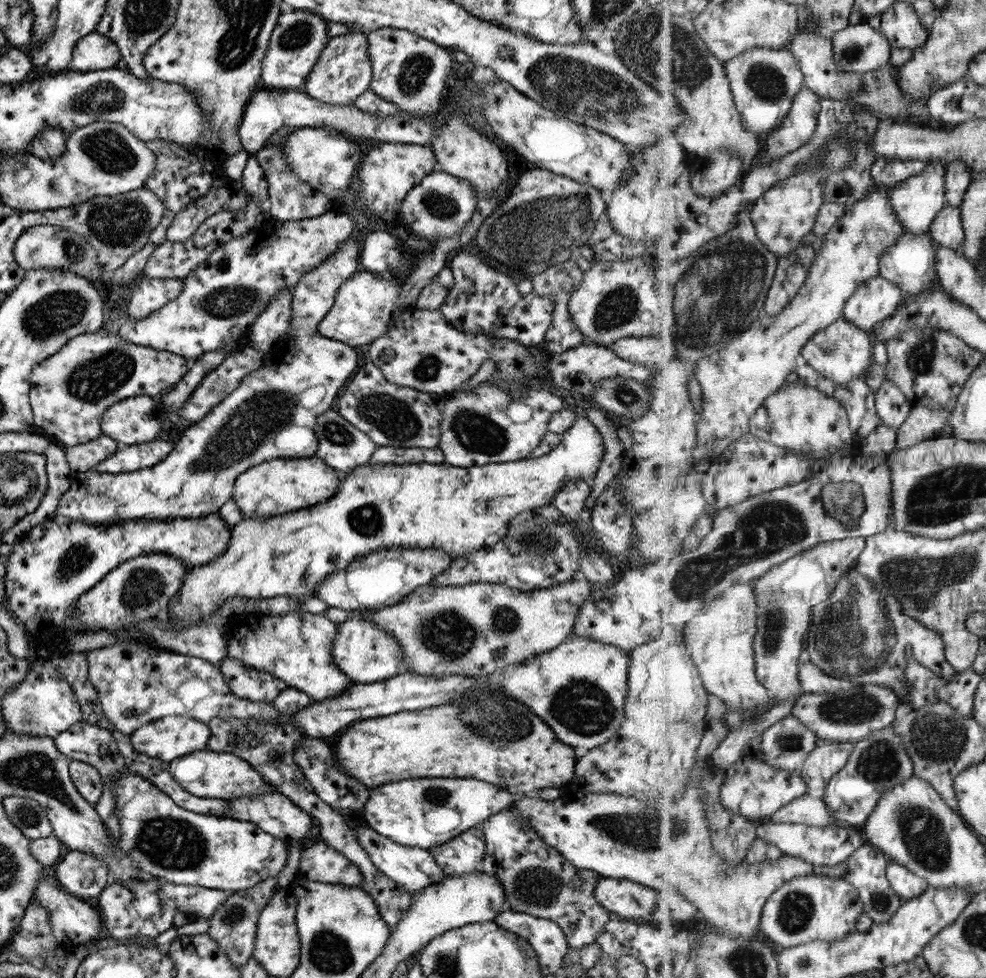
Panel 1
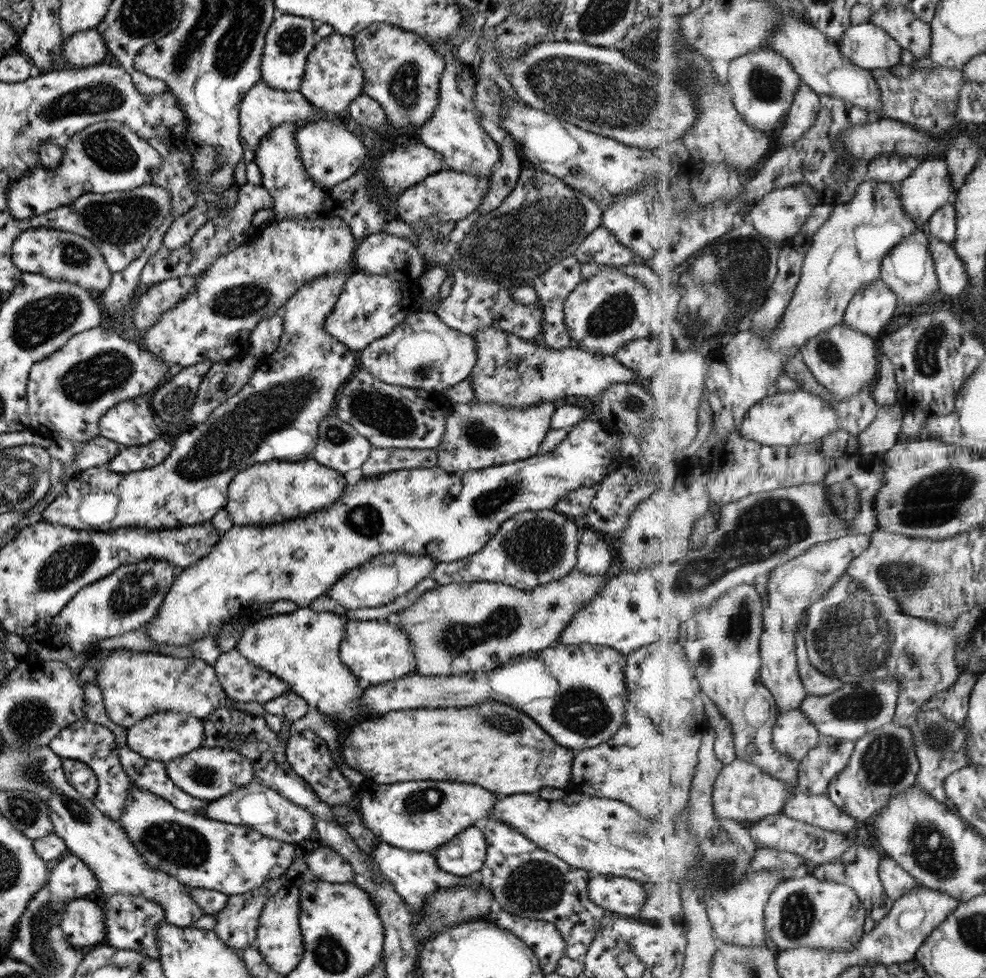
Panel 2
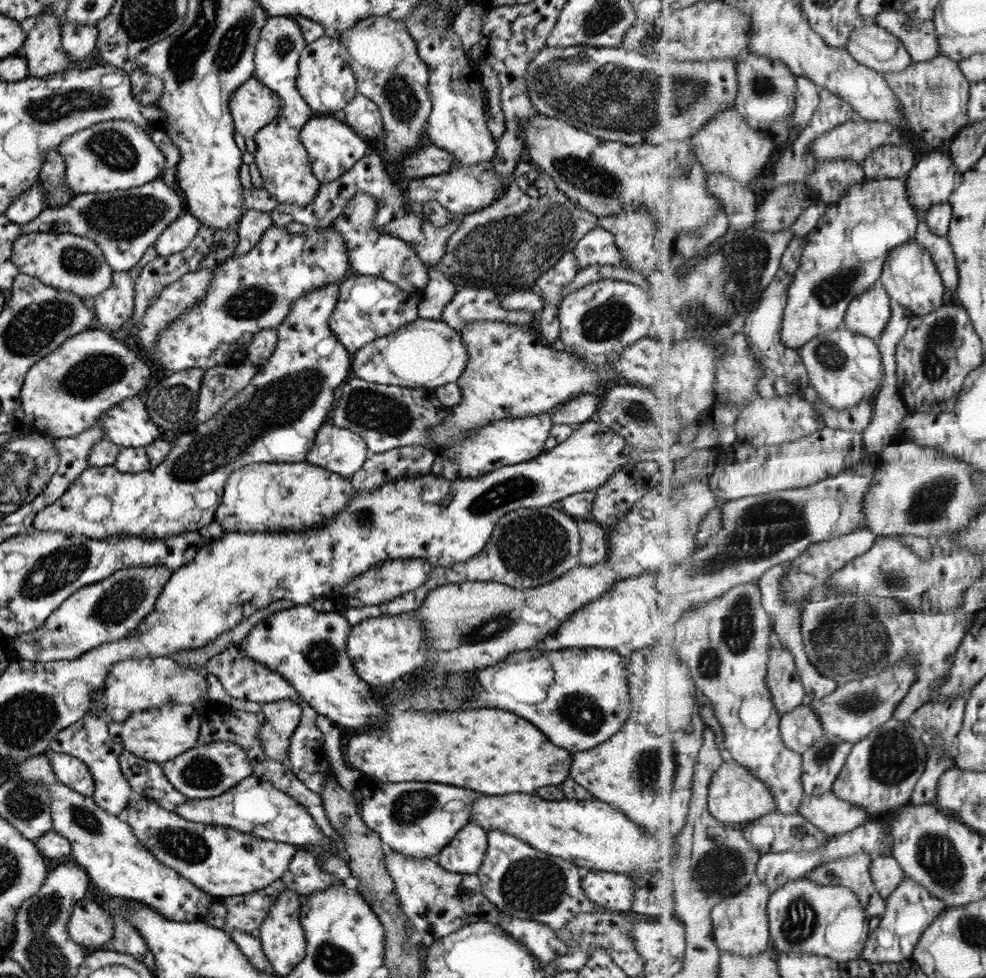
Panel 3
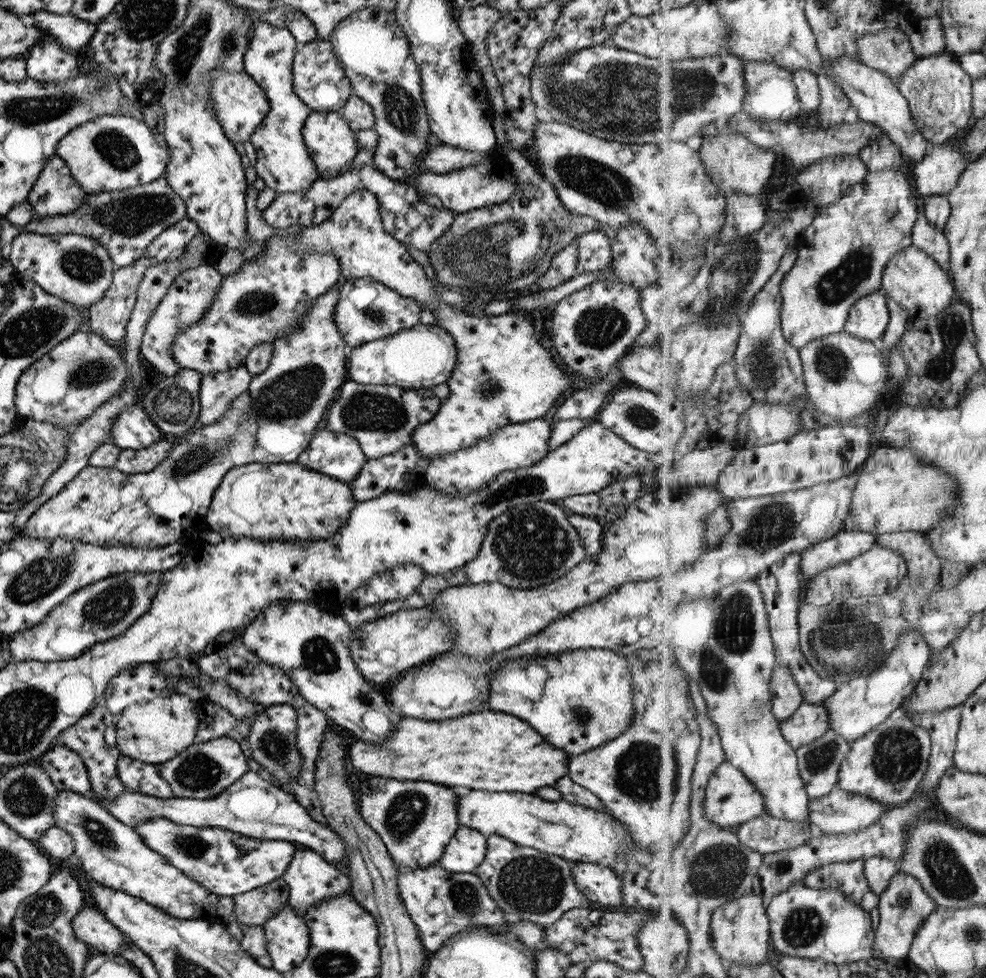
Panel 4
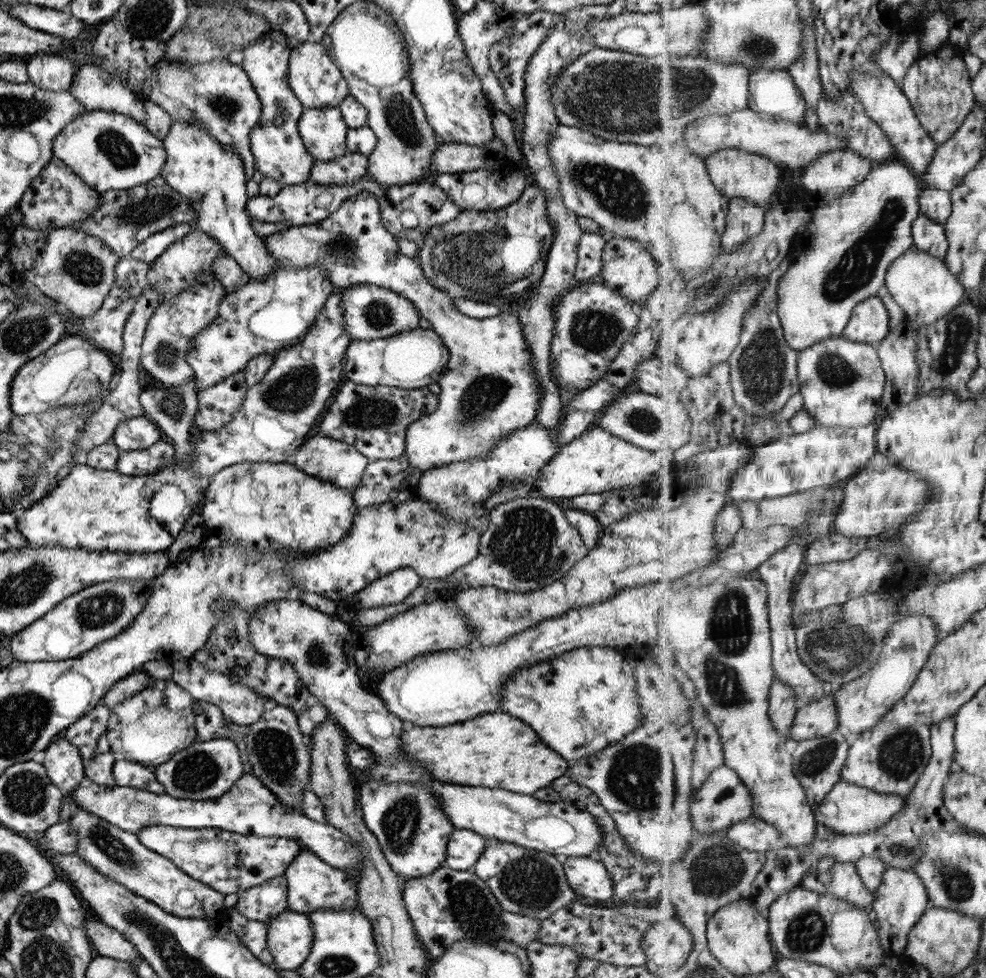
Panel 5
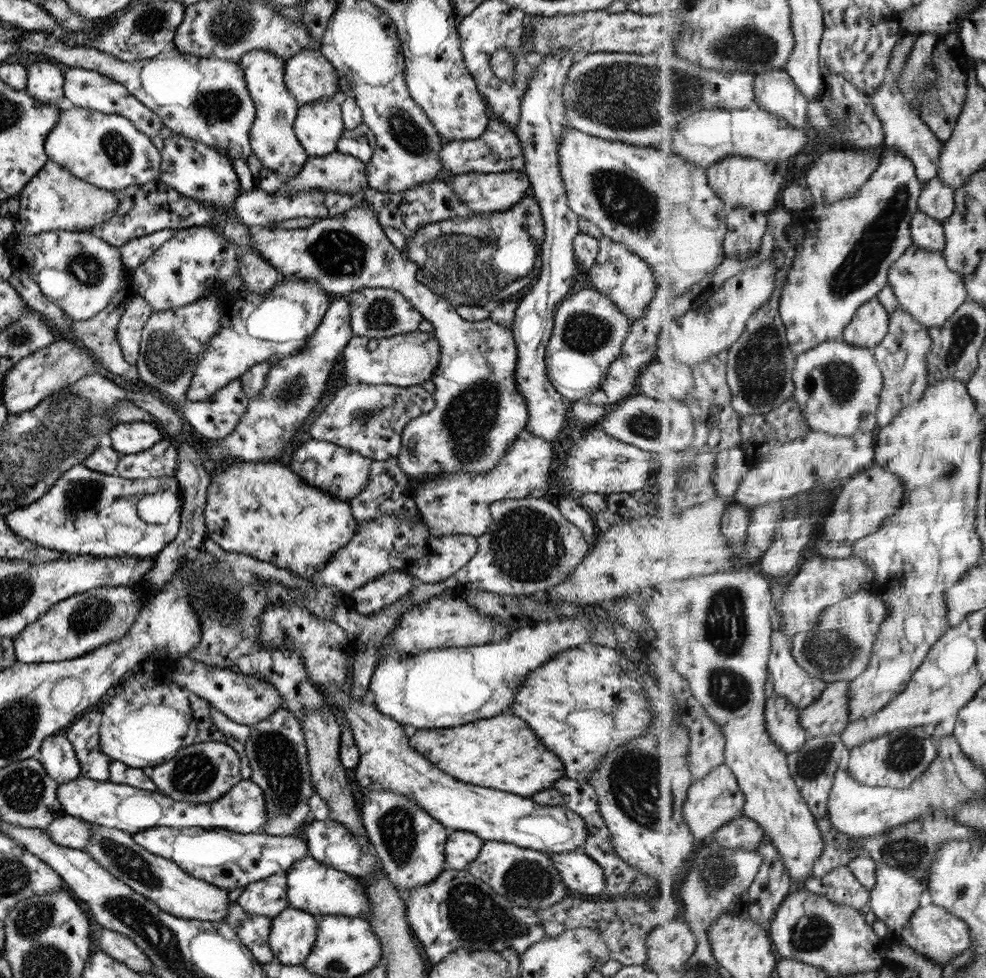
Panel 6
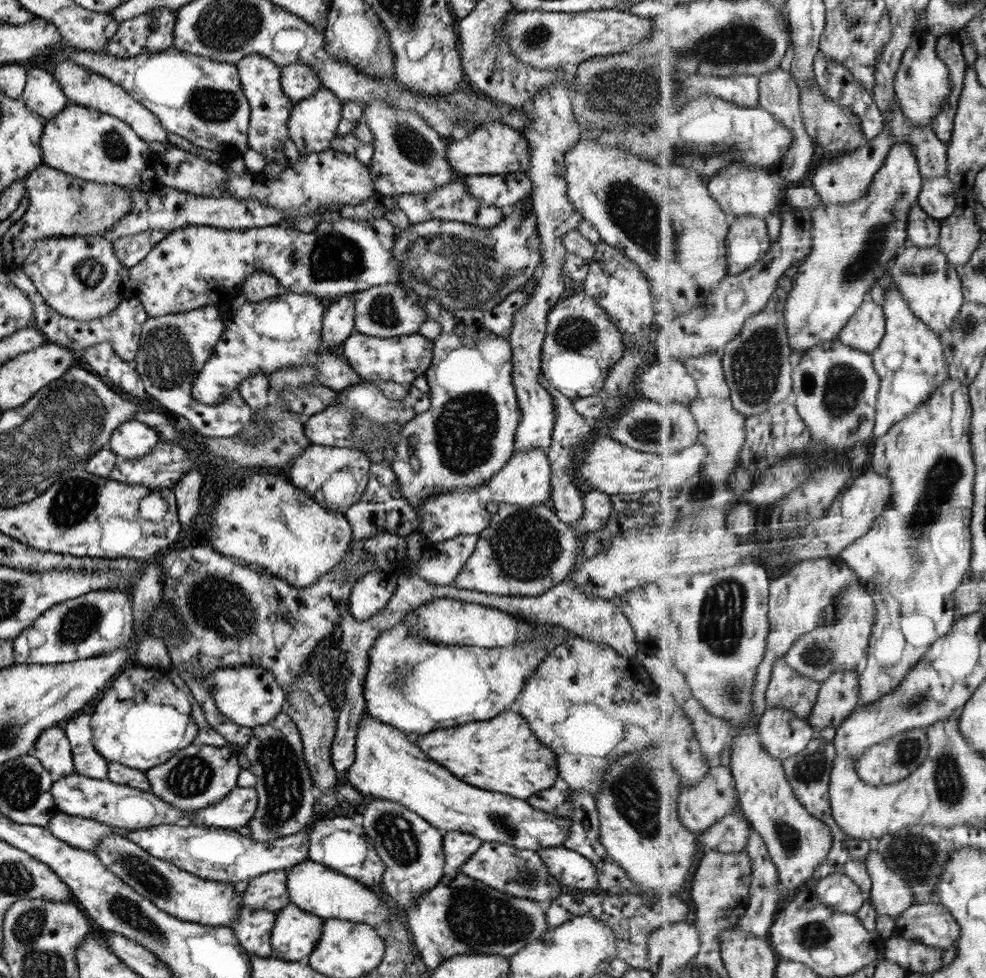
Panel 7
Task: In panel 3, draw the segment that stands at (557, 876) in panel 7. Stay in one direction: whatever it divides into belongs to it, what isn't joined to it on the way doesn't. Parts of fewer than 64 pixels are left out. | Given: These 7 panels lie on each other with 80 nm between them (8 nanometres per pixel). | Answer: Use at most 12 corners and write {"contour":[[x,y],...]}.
{"contour":[[583,868],[583,894],[604,911],[631,912],[625,874]]}

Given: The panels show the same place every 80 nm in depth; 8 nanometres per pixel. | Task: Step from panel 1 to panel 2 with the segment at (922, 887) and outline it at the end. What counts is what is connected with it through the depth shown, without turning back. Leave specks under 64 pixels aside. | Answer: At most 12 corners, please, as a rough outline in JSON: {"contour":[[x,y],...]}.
{"contour":[[884,856],[880,879],[887,896],[901,898],[918,880]]}

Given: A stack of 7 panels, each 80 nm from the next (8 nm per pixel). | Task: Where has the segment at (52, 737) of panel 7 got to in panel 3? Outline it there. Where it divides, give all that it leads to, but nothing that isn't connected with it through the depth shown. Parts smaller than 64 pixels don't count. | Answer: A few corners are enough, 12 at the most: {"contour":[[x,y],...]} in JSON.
{"contour":[[49,752],[54,776],[84,797],[93,779],[83,762],[67,753]]}

